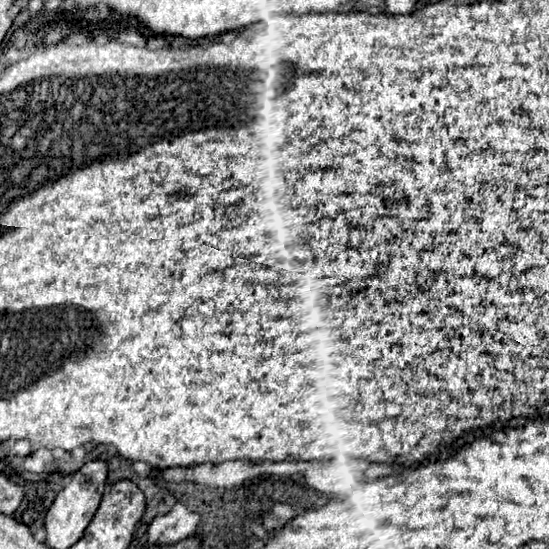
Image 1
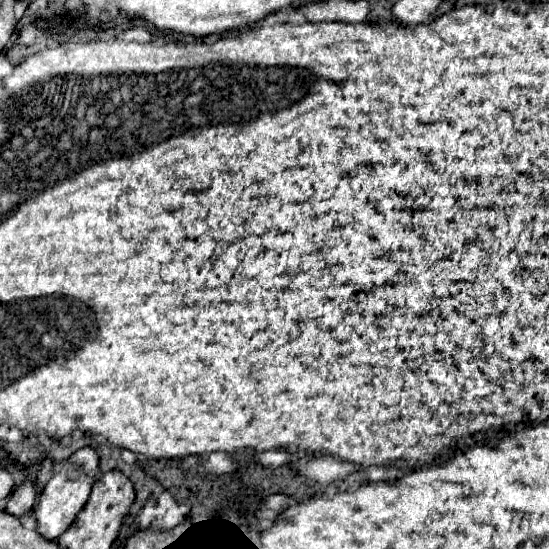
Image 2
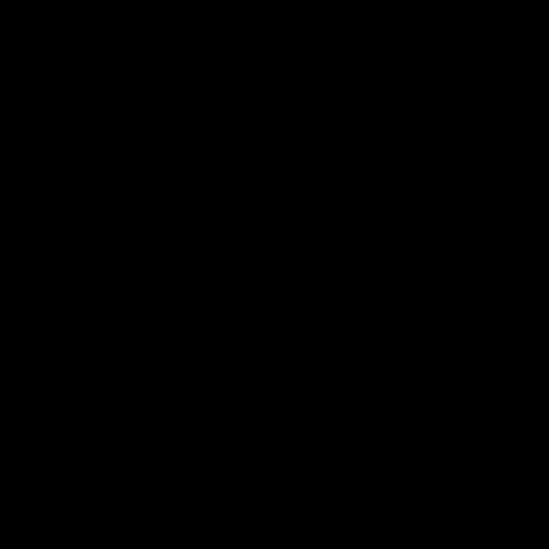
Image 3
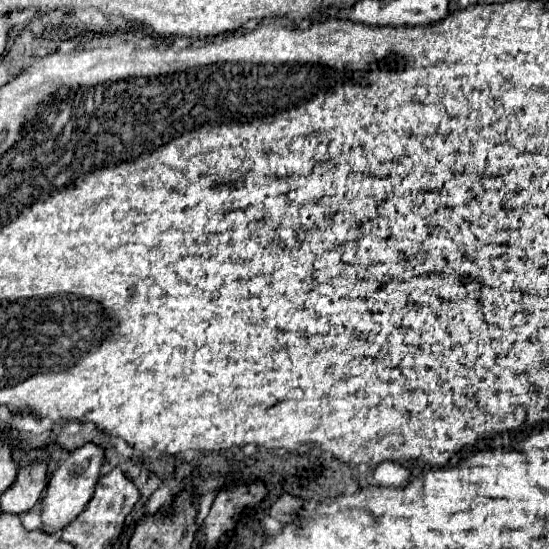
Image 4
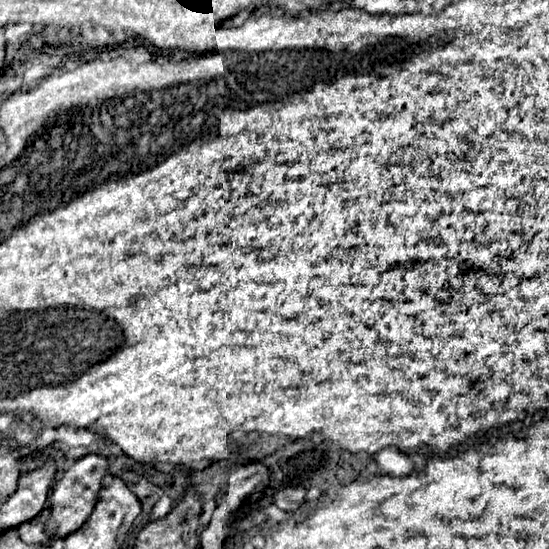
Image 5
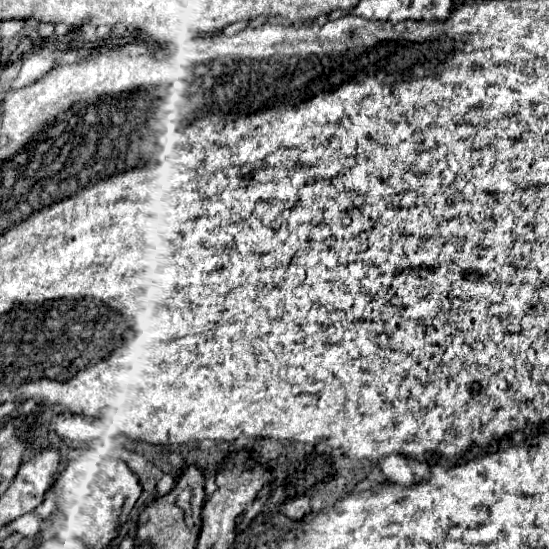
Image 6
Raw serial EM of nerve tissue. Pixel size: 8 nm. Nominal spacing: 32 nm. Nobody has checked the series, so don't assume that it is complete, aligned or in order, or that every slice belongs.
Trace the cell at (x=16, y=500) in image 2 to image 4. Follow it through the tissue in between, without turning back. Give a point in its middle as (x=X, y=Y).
(x=20, y=498)

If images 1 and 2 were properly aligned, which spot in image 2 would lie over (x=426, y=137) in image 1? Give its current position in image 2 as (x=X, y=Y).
(x=437, y=146)

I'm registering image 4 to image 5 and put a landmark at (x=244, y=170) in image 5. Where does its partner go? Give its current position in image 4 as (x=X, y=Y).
(x=244, y=182)

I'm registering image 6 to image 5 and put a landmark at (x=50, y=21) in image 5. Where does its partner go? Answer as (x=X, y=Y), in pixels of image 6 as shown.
(x=49, y=14)

